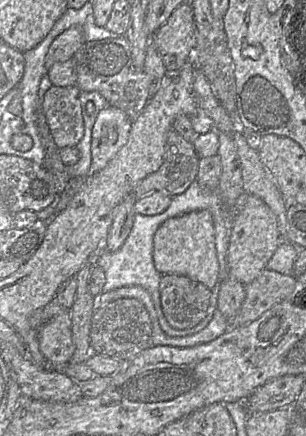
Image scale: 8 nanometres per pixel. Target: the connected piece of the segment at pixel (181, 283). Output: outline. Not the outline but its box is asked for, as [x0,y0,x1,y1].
[160,274,212,329]

